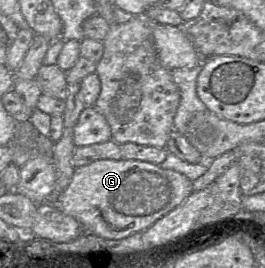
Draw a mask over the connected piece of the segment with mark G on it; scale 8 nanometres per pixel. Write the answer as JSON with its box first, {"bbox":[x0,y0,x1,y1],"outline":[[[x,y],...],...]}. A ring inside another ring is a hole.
{"bbox":[46,160,193,240],"outline":[[[97,160],[75,169],[69,185],[61,194],[52,196],[46,202],[54,203],[63,213],[77,220],[84,233],[118,240],[143,232],[178,207],[193,192],[193,181],[179,172],[159,165],[138,160]]]}

